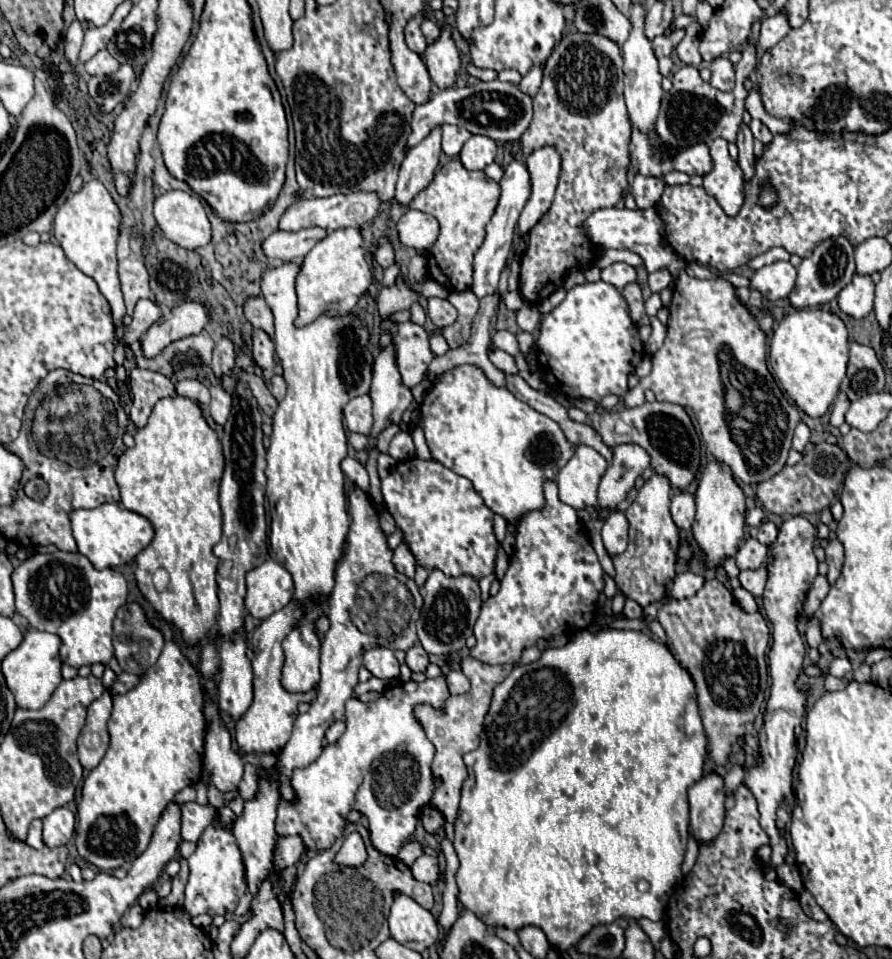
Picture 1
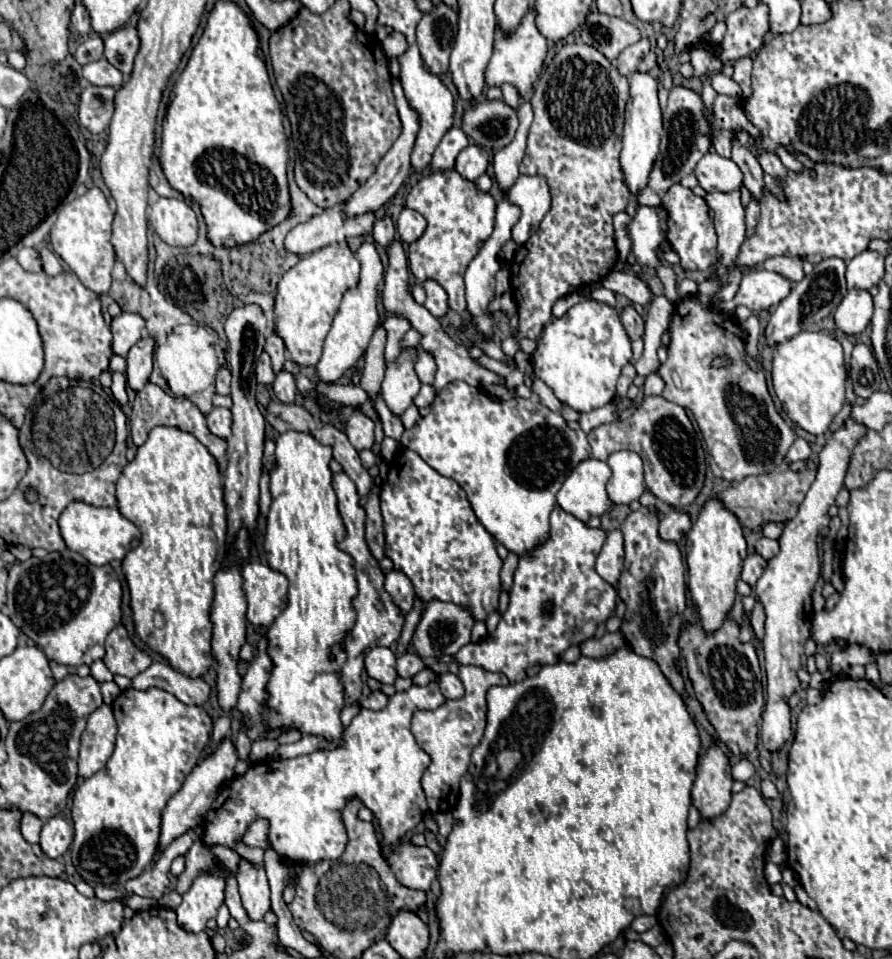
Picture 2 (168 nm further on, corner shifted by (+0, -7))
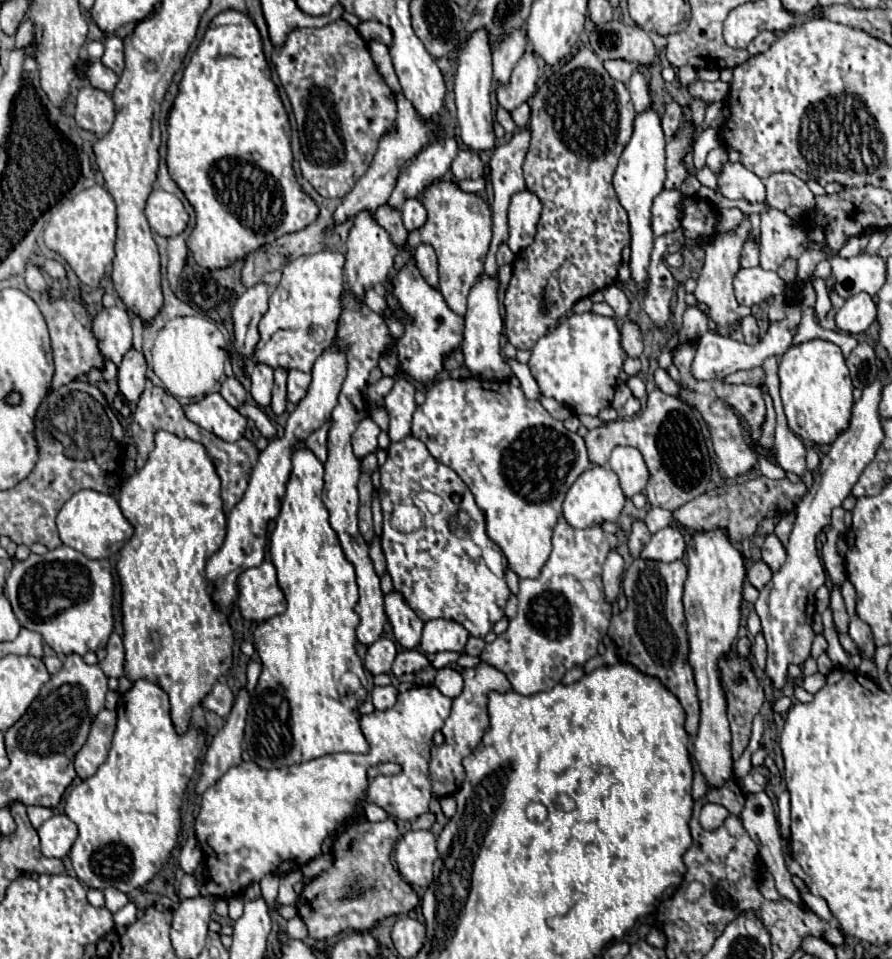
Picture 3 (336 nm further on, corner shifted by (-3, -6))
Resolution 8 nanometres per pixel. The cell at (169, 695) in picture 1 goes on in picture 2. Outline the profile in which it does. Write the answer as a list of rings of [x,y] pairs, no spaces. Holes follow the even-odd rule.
[[[148,688],[124,690],[112,704],[114,718],[118,722],[116,748],[106,764],[106,776],[86,778],[74,792],[72,800],[72,822],[74,822],[74,842],[70,846],[72,864],[76,872],[90,884],[104,886],[124,886],[126,880],[142,874],[146,866],[150,866],[154,852],[158,848],[160,838],[160,820],[166,802],[182,788],[184,778],[198,764],[202,750],[210,742],[212,720],[210,716],[198,708],[182,704],[176,696],[166,690]]]

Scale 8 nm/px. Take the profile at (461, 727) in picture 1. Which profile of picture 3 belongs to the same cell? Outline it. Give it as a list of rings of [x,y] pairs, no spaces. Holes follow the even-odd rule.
[[[479,663],[471,669],[463,669],[463,679],[465,679],[465,689],[459,697],[453,699],[453,709],[449,717],[445,719],[441,733],[443,733],[443,743],[441,745],[431,745],[431,761],[429,761],[429,775],[431,775],[431,787],[433,787],[433,797],[443,799],[451,797],[459,791],[463,779],[465,779],[465,769],[463,769],[463,759],[479,745],[483,733],[489,727],[489,717],[487,717],[487,693],[489,691],[511,691],[509,679],[495,667],[487,663]]]

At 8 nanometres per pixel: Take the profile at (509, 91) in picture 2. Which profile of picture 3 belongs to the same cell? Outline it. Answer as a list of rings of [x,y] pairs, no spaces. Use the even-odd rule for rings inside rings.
[[[521,103],[517,109],[513,109],[511,117],[513,117],[515,125],[523,129],[523,127],[527,125],[527,121],[529,121],[529,105],[527,105],[527,103]]]

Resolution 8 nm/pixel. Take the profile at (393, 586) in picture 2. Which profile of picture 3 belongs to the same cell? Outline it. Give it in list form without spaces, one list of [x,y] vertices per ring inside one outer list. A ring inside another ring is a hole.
[[[391,591],[385,595],[385,611],[391,621],[395,639],[405,647],[413,649],[419,645],[423,621],[415,615],[415,611],[409,607],[407,599],[399,591]]]

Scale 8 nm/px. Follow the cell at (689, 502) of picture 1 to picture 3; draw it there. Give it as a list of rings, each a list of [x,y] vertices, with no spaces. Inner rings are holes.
[[[665,527],[653,535],[651,543],[643,551],[643,557],[671,563],[675,559],[681,559],[683,551],[685,551],[685,541],[683,541],[683,535],[679,533],[679,529]]]

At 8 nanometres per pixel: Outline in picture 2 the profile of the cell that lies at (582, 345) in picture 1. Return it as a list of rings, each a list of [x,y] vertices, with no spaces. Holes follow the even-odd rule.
[[[582,300],[562,318],[546,324],[532,354],[532,364],[534,376],[552,388],[562,404],[568,404],[576,412],[590,412],[614,400],[620,370],[630,358],[630,338],[616,310],[594,300]]]

